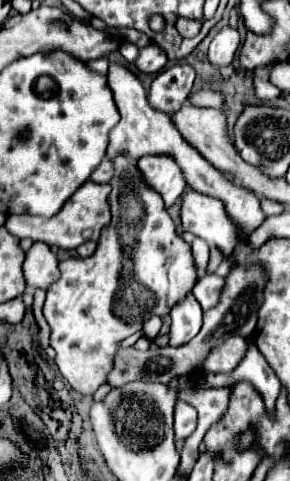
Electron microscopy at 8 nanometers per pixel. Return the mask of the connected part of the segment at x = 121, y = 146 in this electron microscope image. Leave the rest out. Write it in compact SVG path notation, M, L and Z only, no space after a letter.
M109 63L107 81L109 81L109 87L113 91L115 105L117 105L119 113L121 113L121 121L109 133L109 147L107 147L107 155L109 157L115 157L117 151L125 151L133 159L143 157L143 155L153 155L153 153L169 153L181 165L181 171L183 171L183 175L187 179L187 185L191 185L195 191L199 191L203 195L213 195L213 197L221 199L225 203L225 207L227 207L227 213L233 217L233 221L243 231L249 231L249 229L255 229L257 225L261 225L265 215L263 215L263 211L259 207L259 199L255 197L255 193L251 193L245 187L235 185L233 181L225 179L223 173L219 173L209 161L205 161L181 137L181 133L177 133L177 127L169 119L169 115L167 113L159 113L157 109L153 109L149 105L147 91L143 89L143 85L137 79L137 75L133 75L129 69L125 69L119 63Z

